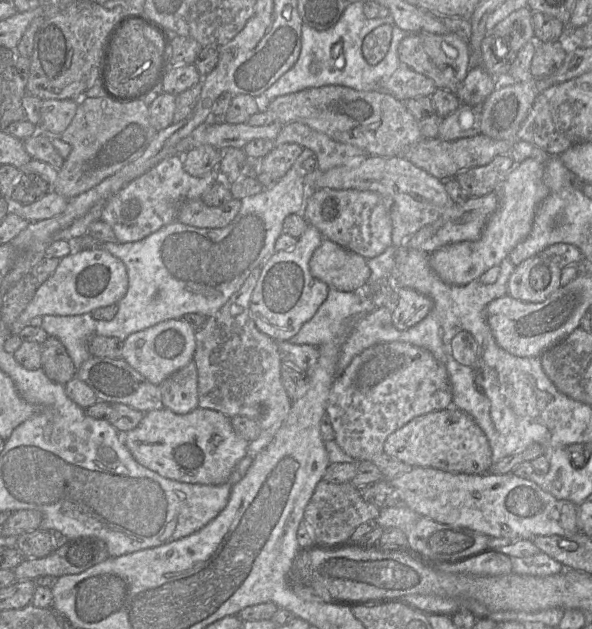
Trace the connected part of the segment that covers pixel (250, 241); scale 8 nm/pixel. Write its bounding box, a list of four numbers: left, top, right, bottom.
[29,148,316,370]

